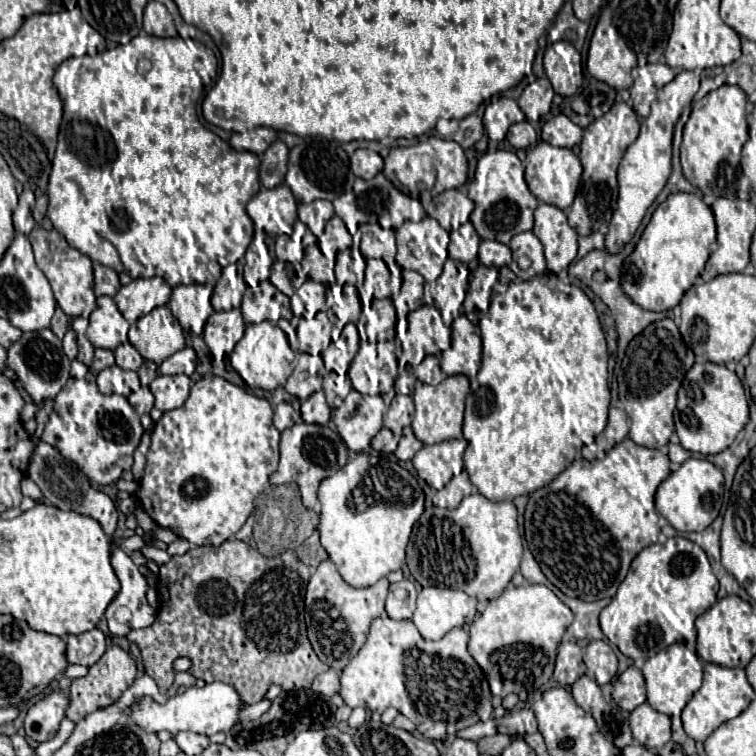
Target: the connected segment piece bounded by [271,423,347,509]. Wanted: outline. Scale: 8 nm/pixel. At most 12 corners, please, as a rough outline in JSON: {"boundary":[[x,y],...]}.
{"boundary":[[297,423],[281,433],[273,485],[297,483],[313,509],[319,483],[347,463],[339,433]]}

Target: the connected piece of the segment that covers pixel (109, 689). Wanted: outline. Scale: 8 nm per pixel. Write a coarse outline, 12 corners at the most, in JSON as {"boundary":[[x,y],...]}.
{"boundary":[[111,645],[69,687],[77,723],[111,703],[137,675],[133,657]]}

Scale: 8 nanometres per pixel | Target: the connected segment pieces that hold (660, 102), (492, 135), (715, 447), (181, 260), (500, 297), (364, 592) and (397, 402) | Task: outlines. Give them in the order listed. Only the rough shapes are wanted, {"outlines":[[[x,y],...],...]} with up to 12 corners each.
{"outlines":[[[699,77],[657,91],[629,145],[605,249],[637,231],[671,175],[673,125]],[[493,99],[483,115],[485,133],[503,141],[507,129],[525,121],[517,101]],[[695,363],[675,427],[693,453],[721,453],[749,421],[739,377]],[[69,57],[47,217],[133,279],[245,255],[260,158],[199,123],[217,59]],[[543,273],[479,321],[463,455],[491,501],[607,425],[589,297]],[[329,559],[307,583],[311,647],[341,671],[385,611],[389,581],[365,589]],[[395,395],[383,425],[401,437],[401,429],[411,425],[413,399]]]}

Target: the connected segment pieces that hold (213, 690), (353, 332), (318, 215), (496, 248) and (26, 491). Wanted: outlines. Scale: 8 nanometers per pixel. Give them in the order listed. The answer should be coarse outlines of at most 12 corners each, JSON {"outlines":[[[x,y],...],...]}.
{"outlines":[[[231,685],[189,687],[165,703],[139,697],[127,721],[147,733],[229,731]],[[354,323],[342,330],[351,353],[359,348],[359,334]],[[317,199],[299,205],[299,219],[321,235],[333,205]],[[481,241],[479,261],[487,267],[511,263],[511,249]],[[27,477],[21,481],[21,493],[33,501],[41,499],[41,491]]]}

